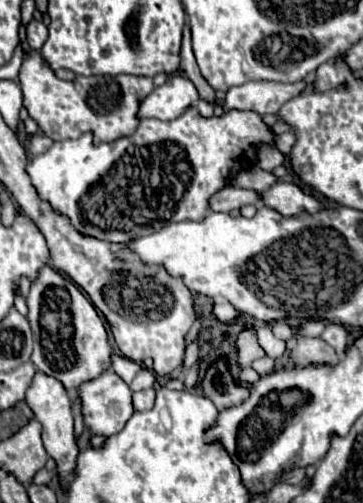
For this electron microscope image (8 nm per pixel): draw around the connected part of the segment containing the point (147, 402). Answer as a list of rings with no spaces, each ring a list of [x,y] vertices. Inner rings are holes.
[[[145,389],[133,393],[133,407],[137,411],[149,411],[155,405],[155,389]]]

